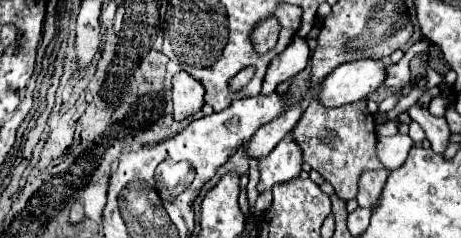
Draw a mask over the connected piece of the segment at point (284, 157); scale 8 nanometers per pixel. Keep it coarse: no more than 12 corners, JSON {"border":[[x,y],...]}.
{"border":[[282,139],[260,159],[258,193],[300,175],[298,145]]}

